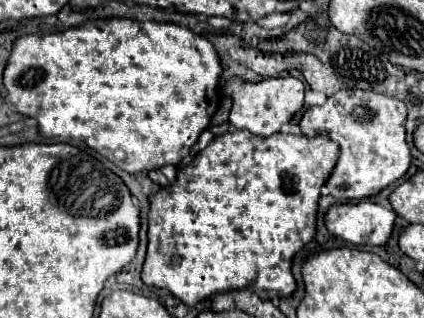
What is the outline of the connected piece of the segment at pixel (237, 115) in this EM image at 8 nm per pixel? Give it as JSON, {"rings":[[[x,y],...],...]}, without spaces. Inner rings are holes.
{"rings":[[[269,77],[261,83],[245,83],[241,79],[233,79],[223,87],[223,93],[233,99],[233,109],[229,113],[229,123],[237,129],[249,129],[253,135],[271,137],[283,131],[293,115],[303,109],[303,83],[295,77]]]}

